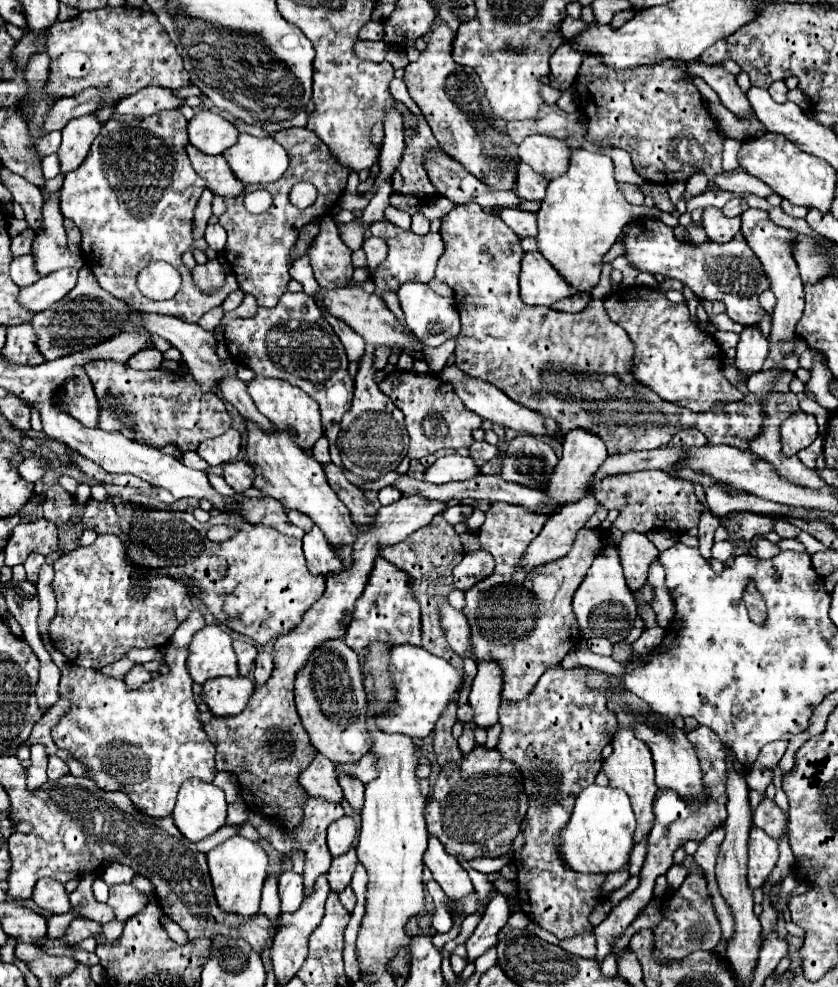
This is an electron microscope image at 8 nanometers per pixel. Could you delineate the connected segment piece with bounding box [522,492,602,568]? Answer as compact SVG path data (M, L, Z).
M588 492L584 498L572 504L564 504L560 512L554 512L548 518L542 532L532 540L524 554L522 566L536 568L540 564L566 556L576 532L598 508L602 508L602 504L596 500L594 492Z

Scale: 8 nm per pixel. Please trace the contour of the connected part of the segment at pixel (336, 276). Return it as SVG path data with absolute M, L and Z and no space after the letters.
M324 216L324 220L320 220L320 232L308 248L316 282L322 288L346 286L354 272L350 254L350 248L338 236L332 216Z

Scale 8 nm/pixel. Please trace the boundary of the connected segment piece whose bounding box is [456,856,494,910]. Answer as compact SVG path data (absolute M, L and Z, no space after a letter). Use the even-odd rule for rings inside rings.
M456 856L456 860L458 860L460 866L470 874L470 880L472 880L472 884L474 884L474 888L476 888L476 894L478 894L478 910L482 910L482 908L484 908L484 900L486 900L488 894L494 890L492 882L488 880L486 874L482 874L482 872L478 872L478 870L472 870L466 858Z

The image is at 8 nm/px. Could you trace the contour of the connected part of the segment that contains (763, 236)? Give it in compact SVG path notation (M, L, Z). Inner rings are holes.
M748 208L742 214L742 234L748 242L748 246L754 250L758 260L762 262L762 268L766 272L766 278L770 280L770 290L776 296L776 306L772 312L772 330L770 330L770 358L774 362L784 360L788 354L782 350L782 344L790 342L796 336L796 324L804 310L804 292L800 284L800 274L796 272L796 264L792 264L792 252L788 252L788 230L776 226L768 212L752 210Z

